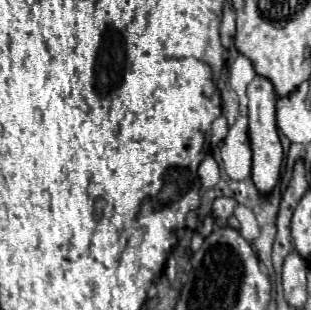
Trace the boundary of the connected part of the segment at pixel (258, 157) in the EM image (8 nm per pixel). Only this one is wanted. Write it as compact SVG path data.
M255 75L255 79L247 87L247 97L249 97L249 137L251 137L251 149L253 149L253 181L257 189L263 195L267 195L277 185L279 169L283 161L283 149L277 135L277 125L275 125L277 93L273 89L273 83L267 77Z

